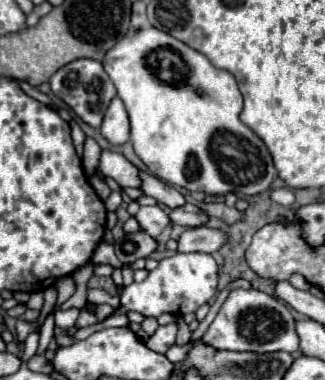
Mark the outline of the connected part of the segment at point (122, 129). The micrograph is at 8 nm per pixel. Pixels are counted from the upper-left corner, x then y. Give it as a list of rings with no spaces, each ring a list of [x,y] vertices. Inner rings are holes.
[[[115,97],[105,113],[105,119],[101,123],[101,135],[111,145],[123,145],[129,141],[129,119],[127,111],[123,107],[123,101]]]

